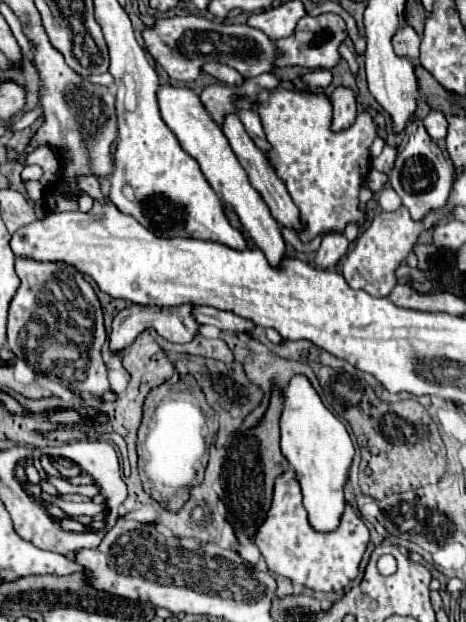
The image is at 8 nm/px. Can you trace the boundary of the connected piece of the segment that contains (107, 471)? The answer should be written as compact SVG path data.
M98 439L98 441L77 441L57 447L45 447L45 455L51 458L69 459L76 463L84 473L90 473L94 483L100 487L100 495L106 497L106 525L110 529L118 519L118 513L116 513L118 505L126 499L126 485L122 481L122 471L120 471L114 447L110 443L106 443L106 441L102 441L102 439Z

